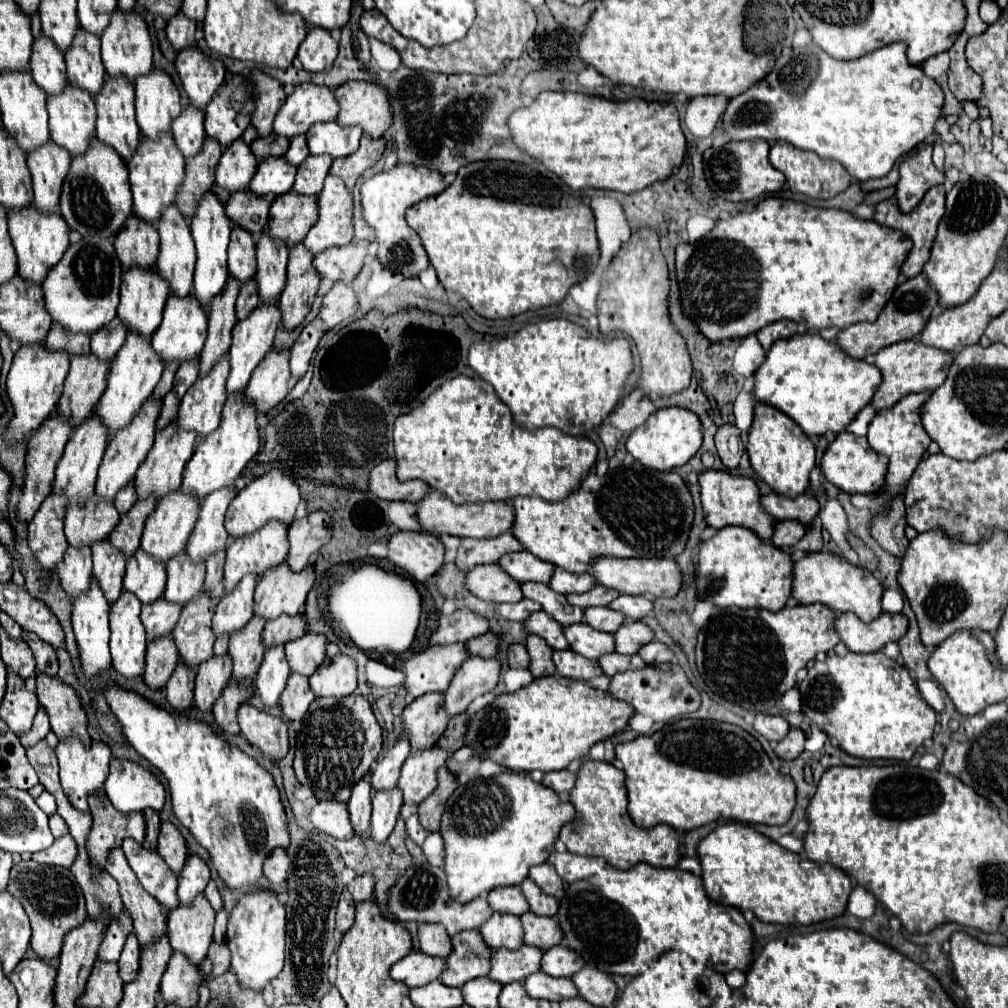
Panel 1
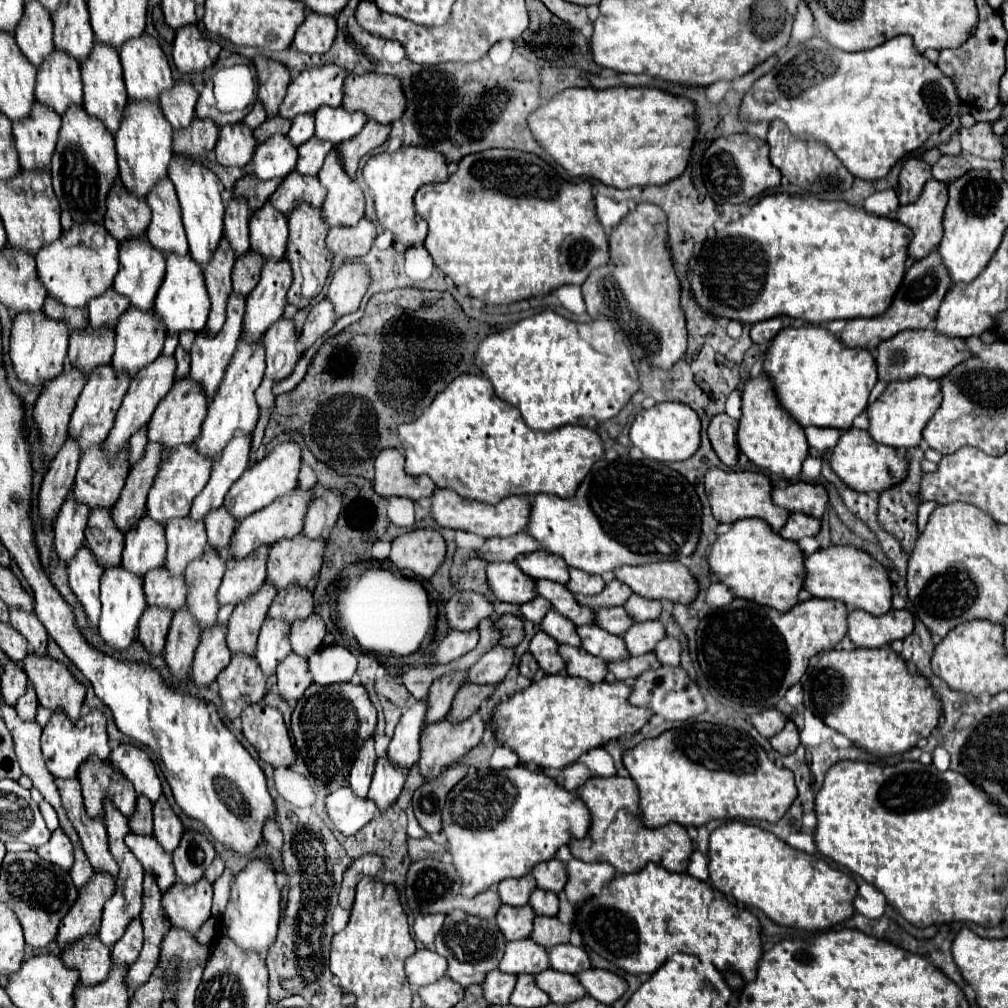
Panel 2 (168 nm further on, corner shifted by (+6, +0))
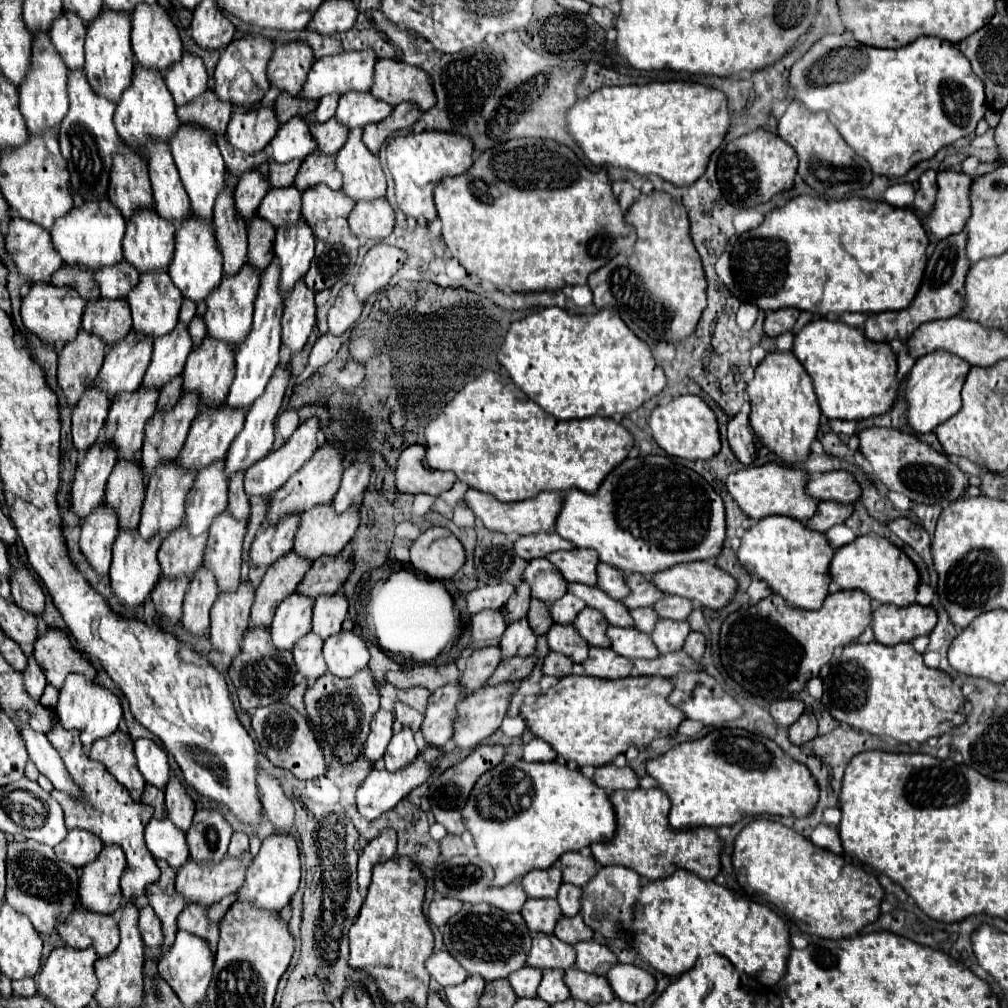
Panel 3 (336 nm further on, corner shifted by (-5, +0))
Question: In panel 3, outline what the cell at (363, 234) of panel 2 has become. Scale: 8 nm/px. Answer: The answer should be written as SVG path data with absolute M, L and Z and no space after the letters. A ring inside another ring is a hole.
M386 198L358 202L350 214L352 232L364 240L384 240L394 228L394 210Z

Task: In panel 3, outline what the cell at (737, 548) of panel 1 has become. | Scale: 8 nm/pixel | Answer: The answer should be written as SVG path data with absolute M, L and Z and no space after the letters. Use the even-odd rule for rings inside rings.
M786 516L762 518L754 524L742 538L738 560L752 574L764 580L776 594L786 598L792 606L806 610L818 610L828 596L830 584L830 560L834 548L830 546L826 534L810 530L800 520L790 520Z

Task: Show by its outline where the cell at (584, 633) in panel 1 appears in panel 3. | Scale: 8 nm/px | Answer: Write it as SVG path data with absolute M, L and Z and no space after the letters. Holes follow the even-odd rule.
M608 628L608 638L612 640L612 650L624 658L656 658L660 652L652 644L652 638L636 628Z

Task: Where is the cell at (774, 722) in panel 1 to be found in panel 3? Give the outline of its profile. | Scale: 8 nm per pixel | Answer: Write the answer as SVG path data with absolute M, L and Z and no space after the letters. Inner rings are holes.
M798 698L776 700L776 702L770 704L770 714L772 714L772 718L774 718L780 726L784 726L784 728L788 728L790 724L794 724L794 722L802 716L802 712L804 712L804 702L798 700Z

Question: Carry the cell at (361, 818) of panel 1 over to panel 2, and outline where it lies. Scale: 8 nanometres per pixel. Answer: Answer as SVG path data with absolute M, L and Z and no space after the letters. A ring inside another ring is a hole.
M373 738L367 740L351 768L351 776L349 776L349 786L353 790L355 796L365 798L369 792L369 784L371 784L371 776L375 770L375 750L373 750Z

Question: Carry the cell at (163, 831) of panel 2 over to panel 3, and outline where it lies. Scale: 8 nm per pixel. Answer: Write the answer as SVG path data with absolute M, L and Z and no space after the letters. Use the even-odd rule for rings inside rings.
M176 776L170 778L168 786L166 786L166 808L168 808L168 818L180 828L180 830L188 830L192 824L192 816L194 816L194 802L188 796L186 788L180 784L180 780Z

